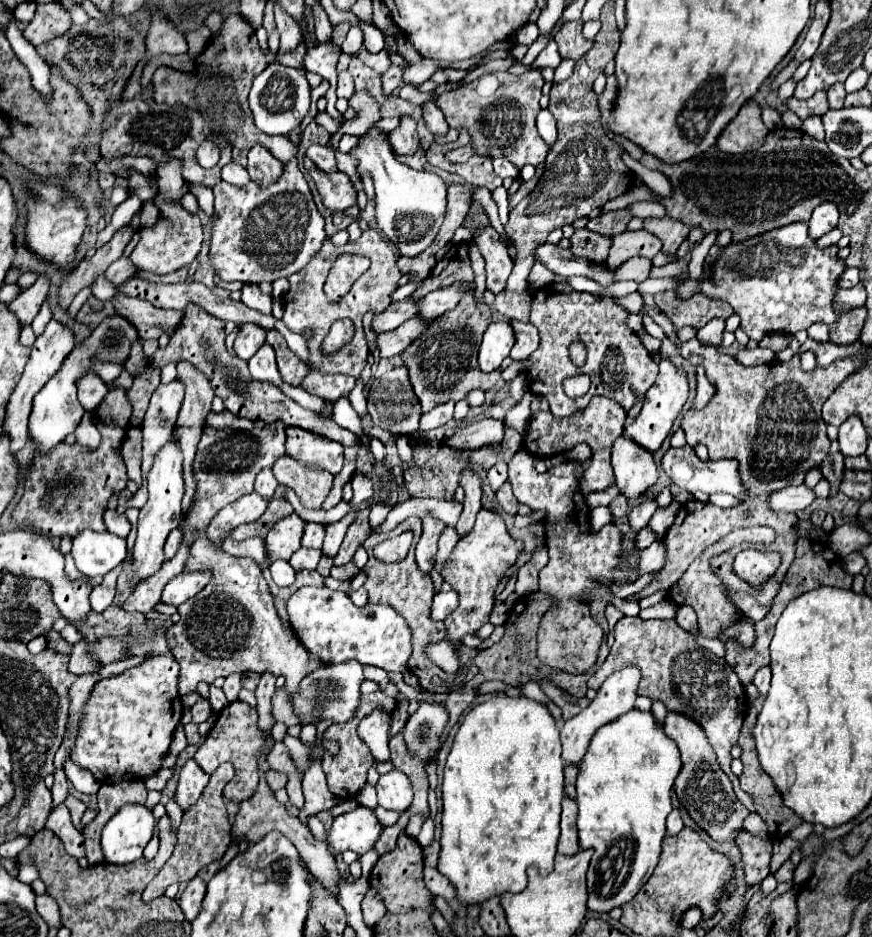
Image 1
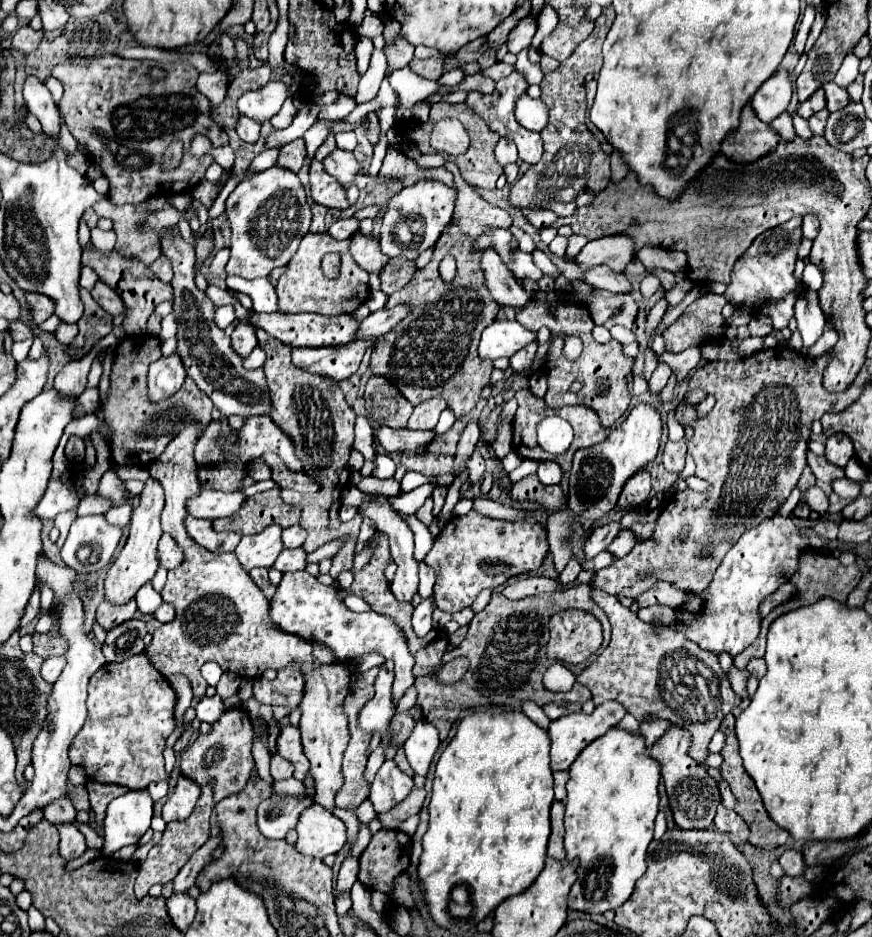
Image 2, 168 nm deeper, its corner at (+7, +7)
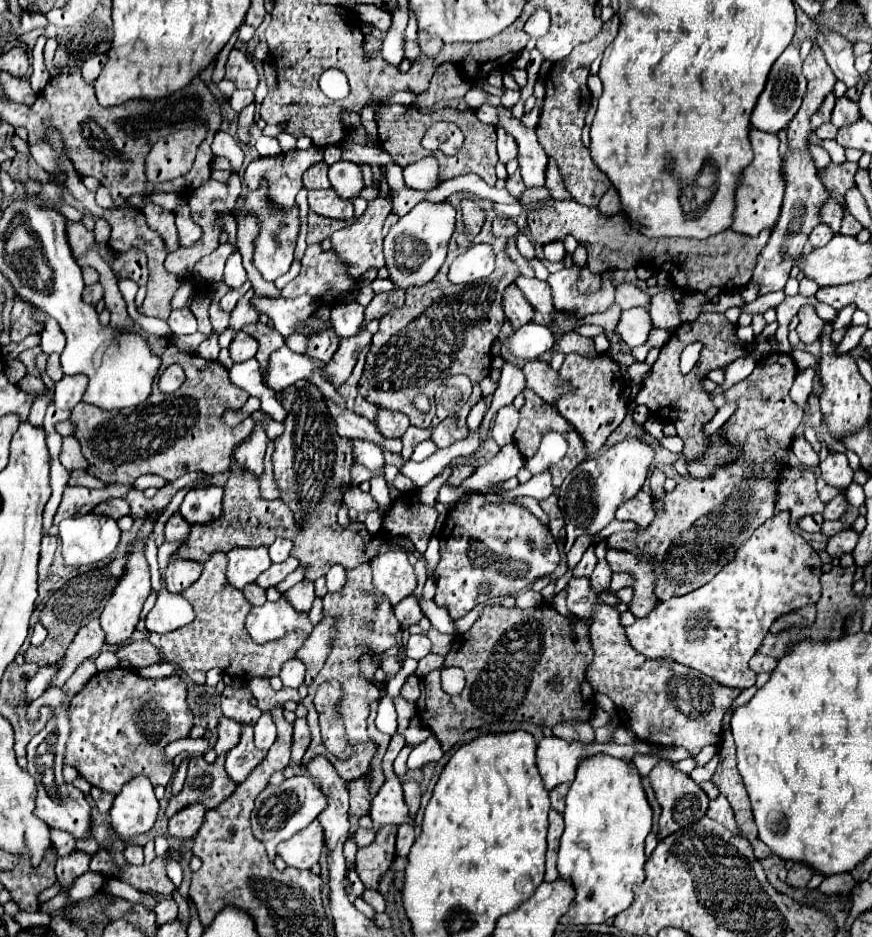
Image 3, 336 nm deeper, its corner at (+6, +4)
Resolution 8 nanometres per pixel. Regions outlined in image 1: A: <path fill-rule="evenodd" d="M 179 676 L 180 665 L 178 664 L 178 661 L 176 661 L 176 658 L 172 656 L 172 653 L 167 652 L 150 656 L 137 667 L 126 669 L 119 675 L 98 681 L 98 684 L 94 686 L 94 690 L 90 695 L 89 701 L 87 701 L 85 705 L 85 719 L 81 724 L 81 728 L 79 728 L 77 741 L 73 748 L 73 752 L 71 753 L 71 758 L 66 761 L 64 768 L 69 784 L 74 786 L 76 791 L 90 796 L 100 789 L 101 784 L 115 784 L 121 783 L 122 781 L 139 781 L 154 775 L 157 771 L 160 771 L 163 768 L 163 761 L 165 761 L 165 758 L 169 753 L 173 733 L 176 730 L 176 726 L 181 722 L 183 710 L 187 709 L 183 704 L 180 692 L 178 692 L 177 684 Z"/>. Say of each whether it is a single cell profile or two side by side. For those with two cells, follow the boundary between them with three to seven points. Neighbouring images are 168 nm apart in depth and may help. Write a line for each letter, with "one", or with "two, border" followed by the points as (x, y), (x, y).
A: two, border (70, 758), (80, 767), (85, 768), (100, 784)

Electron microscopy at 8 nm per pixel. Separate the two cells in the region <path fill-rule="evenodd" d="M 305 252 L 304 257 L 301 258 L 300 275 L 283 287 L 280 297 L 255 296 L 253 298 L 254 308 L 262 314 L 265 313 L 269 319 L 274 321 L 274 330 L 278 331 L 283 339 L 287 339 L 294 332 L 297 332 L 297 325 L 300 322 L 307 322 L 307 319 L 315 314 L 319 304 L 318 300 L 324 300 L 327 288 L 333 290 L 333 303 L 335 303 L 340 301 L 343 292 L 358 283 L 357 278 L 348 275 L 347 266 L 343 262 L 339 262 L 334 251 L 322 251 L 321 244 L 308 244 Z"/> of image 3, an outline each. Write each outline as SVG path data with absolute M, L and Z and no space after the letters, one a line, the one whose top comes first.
M321 244L309 245L301 261L300 275L281 290L281 296L295 298L309 296L324 300L327 288L333 290L333 303L340 301L343 292L358 283L348 275L347 266L339 262L334 251L322 251Z
M255 296L253 304L256 310L265 313L274 321L274 330L278 331L283 339L287 339L297 332L297 325L300 322L307 322L307 319L315 314L319 301L309 296L295 298Z

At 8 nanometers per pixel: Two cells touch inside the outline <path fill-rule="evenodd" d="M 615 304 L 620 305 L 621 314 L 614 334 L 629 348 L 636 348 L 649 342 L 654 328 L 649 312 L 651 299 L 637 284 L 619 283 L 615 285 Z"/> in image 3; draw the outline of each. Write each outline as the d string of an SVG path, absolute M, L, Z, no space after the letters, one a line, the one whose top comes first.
M623 282L615 285L615 304L620 305L621 310L629 310L634 307L649 310L651 299L640 290L637 284Z
M634 307L629 310L621 310L620 319L614 334L629 348L636 348L649 342L650 332L654 328L649 310Z

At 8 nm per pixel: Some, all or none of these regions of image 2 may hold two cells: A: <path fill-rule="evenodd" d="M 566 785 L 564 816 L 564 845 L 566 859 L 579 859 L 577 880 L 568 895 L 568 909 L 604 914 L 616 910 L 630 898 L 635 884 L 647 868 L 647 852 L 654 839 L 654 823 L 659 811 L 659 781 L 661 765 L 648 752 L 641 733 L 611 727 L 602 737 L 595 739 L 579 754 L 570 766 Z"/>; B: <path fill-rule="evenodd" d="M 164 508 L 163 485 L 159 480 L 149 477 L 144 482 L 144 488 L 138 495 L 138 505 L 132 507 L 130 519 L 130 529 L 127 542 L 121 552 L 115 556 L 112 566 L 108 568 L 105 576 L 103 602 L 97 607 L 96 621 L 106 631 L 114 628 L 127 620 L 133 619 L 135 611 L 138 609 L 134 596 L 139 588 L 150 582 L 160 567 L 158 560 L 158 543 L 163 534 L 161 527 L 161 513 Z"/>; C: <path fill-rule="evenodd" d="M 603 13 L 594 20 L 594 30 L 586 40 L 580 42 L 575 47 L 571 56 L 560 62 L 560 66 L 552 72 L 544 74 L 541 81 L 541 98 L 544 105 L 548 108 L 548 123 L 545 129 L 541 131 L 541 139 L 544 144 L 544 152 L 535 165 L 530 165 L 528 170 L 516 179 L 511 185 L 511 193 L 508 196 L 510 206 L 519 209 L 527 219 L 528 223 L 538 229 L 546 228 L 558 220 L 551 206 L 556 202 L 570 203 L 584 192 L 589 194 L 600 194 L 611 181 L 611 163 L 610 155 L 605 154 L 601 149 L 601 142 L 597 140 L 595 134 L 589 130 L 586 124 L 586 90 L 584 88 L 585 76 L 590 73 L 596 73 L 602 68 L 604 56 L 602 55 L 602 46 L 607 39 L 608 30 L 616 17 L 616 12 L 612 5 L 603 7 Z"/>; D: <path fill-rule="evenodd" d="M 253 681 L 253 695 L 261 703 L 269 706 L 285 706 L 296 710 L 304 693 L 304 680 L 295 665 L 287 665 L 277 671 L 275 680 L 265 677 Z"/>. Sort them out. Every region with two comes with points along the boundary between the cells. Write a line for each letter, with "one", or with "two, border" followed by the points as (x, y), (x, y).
A: one
B: two, border (105, 599), (116, 604), (124, 604), (133, 599)
C: two, border (550, 208), (540, 209), (536, 206), (521, 207), (519, 209)
D: one

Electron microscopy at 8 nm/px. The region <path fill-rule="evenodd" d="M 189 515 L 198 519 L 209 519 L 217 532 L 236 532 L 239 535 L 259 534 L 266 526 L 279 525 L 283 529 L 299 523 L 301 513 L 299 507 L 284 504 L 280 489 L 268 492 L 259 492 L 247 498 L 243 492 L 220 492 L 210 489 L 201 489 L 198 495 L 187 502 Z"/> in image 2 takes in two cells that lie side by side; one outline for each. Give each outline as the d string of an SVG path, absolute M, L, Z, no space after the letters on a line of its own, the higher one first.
M201 489L198 495L193 496L187 502L189 515L198 519L211 521L219 518L227 518L243 507L247 496L243 492L220 492L210 489Z
M272 489L247 498L235 514L213 520L213 526L217 532L254 535L266 526L279 525L285 529L298 524L301 513L299 507L284 504L280 489Z

